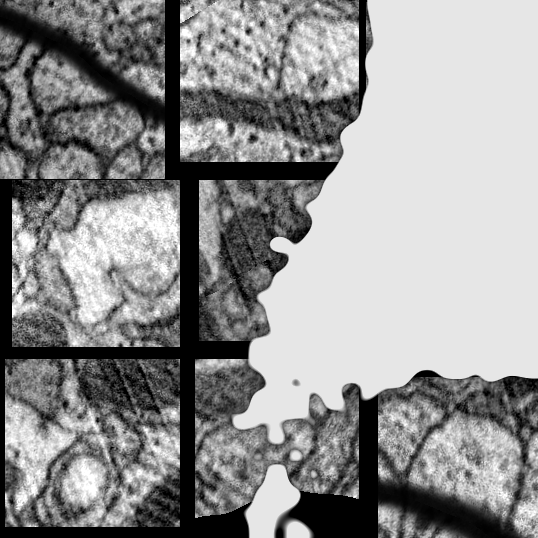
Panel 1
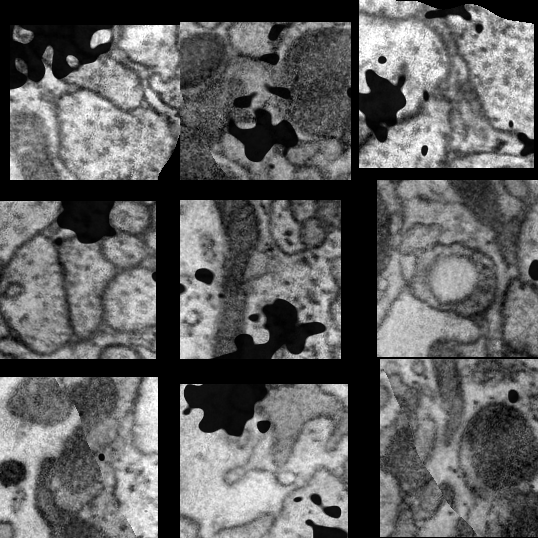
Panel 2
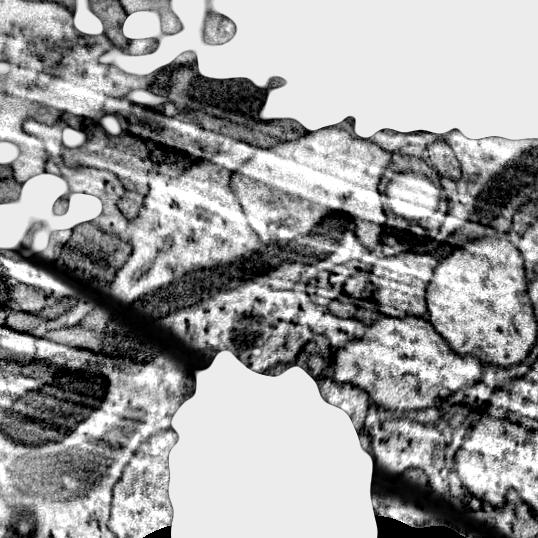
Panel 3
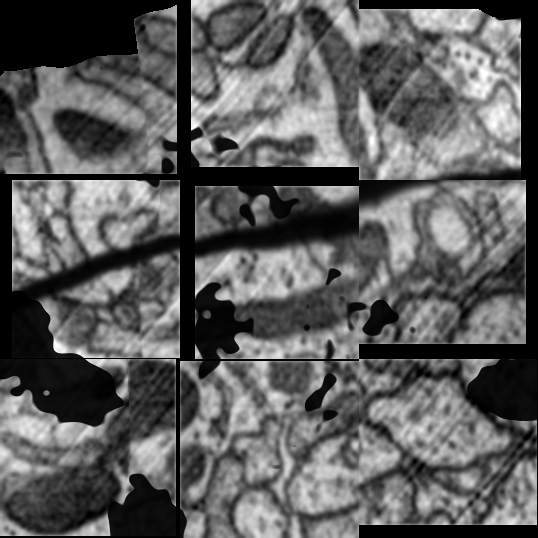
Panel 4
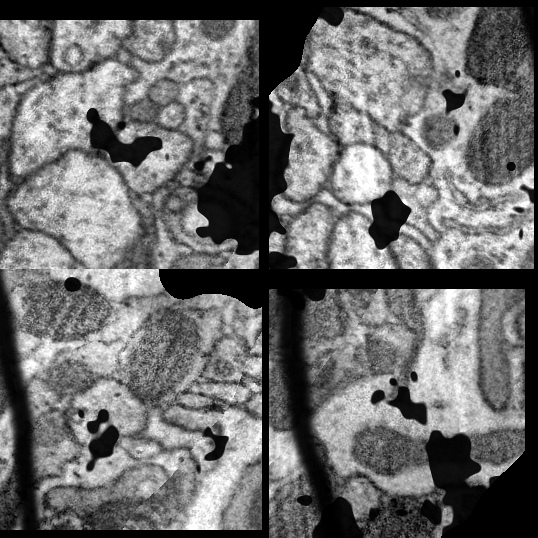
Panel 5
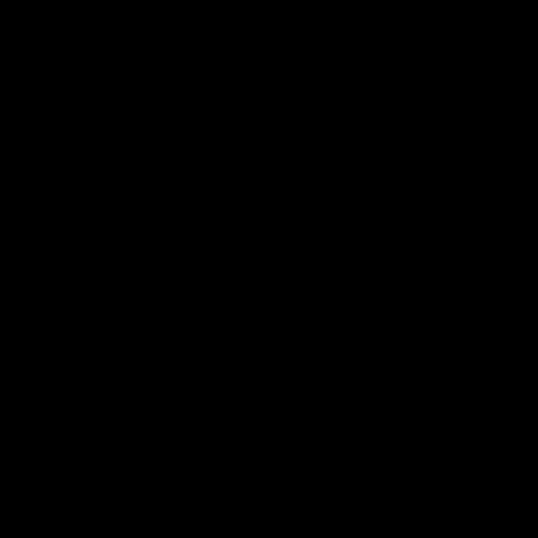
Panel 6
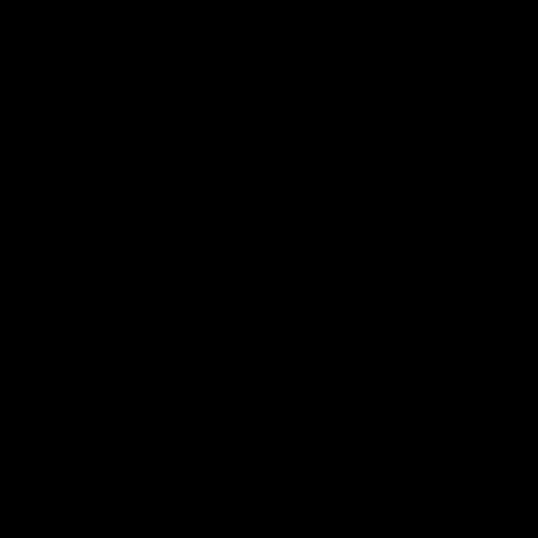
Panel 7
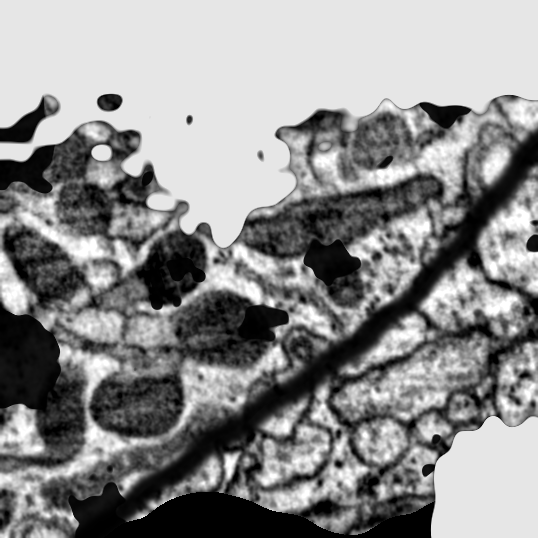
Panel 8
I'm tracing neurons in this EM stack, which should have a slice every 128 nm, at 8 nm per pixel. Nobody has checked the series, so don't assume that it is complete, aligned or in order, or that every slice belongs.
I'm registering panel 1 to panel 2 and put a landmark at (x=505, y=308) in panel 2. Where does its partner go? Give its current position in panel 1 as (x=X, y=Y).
(x=416, y=390)

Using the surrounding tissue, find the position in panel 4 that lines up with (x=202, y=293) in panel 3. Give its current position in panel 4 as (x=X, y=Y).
(x=267, y=329)

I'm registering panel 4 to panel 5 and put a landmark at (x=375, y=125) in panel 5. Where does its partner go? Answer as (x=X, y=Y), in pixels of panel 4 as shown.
(x=206, y=522)

